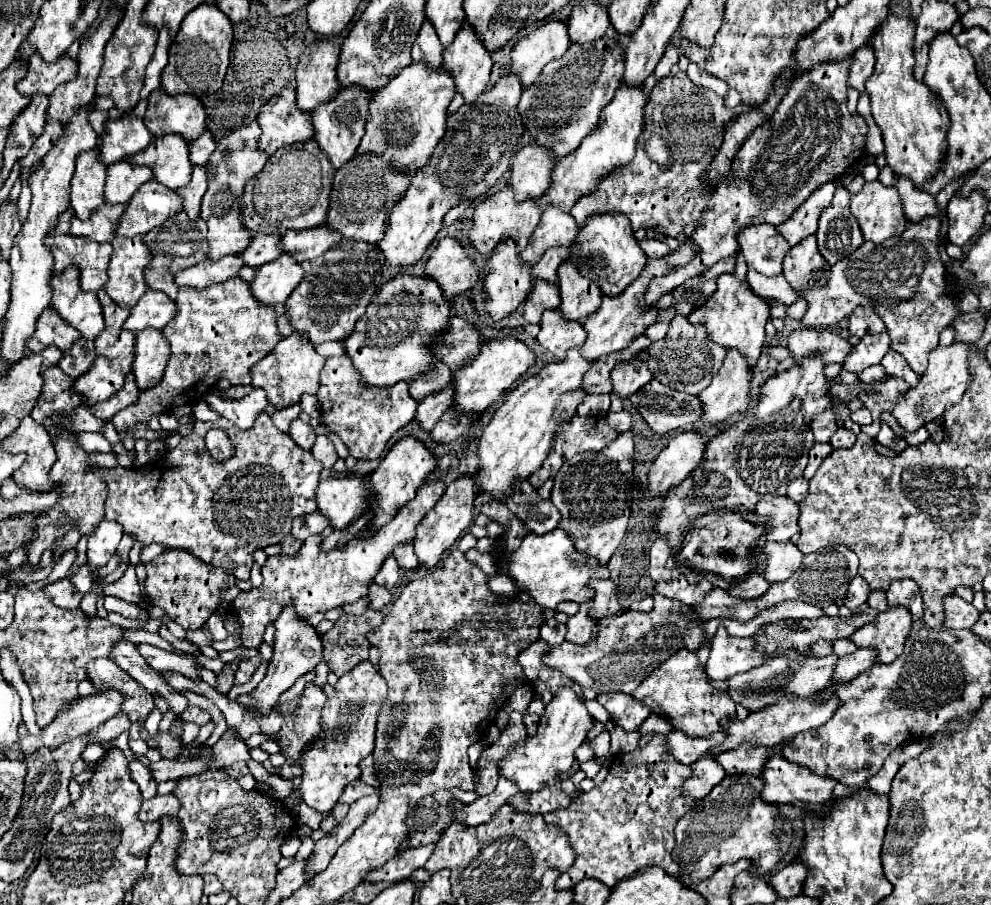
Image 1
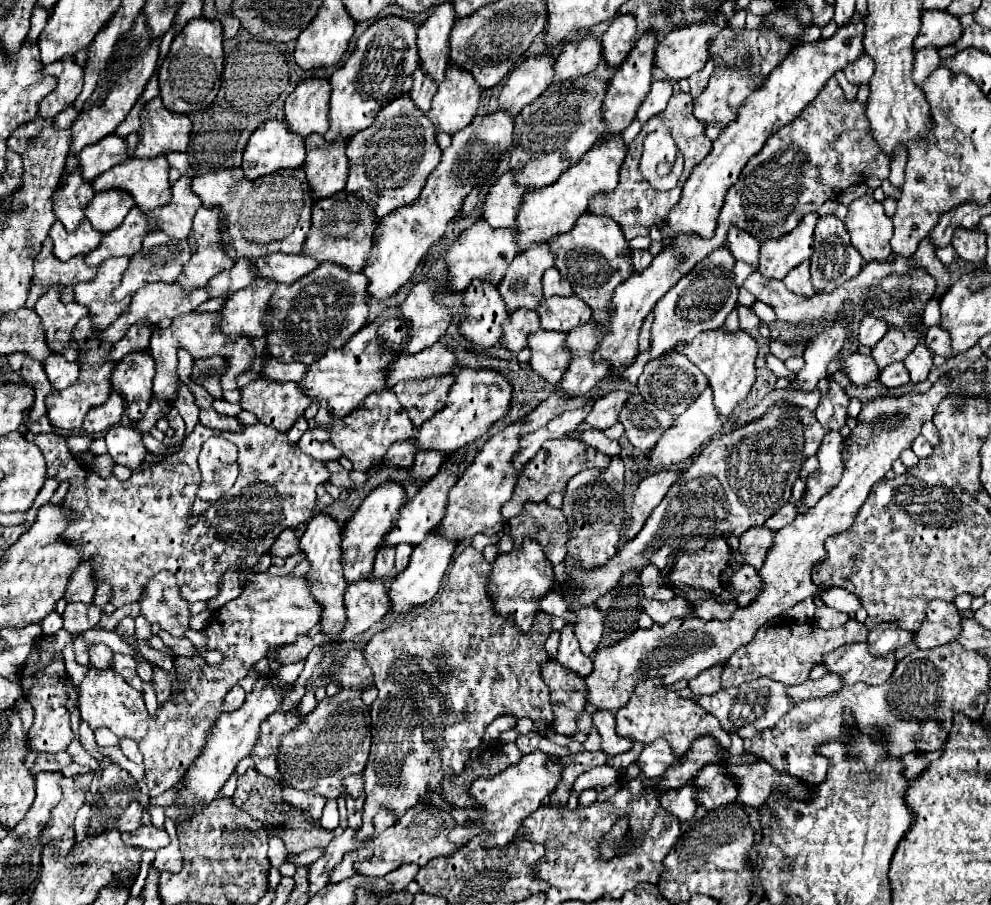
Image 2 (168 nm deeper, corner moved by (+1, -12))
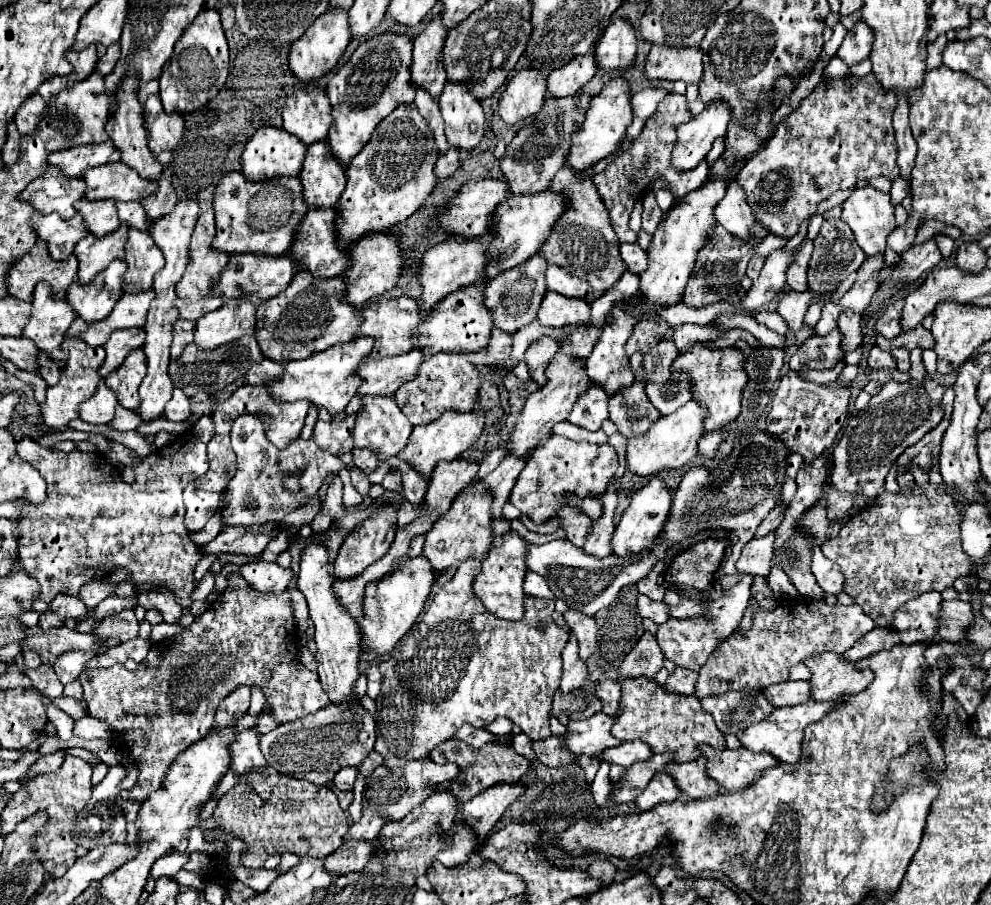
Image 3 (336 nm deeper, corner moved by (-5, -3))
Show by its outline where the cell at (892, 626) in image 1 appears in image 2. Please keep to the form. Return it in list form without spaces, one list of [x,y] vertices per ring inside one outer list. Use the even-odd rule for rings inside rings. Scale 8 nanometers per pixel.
[[[847,644],[823,656],[821,662],[829,674],[839,674],[843,686],[849,684],[883,684],[895,670],[895,654],[875,658],[869,654],[867,644]]]

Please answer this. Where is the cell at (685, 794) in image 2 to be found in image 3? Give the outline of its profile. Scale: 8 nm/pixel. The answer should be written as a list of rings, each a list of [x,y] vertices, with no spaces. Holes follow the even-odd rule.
[[[661,773],[661,775],[655,775],[651,779],[647,789],[637,797],[635,803],[637,803],[637,807],[641,811],[649,811],[661,801],[675,801],[679,797],[679,793],[681,793],[677,789],[679,787],[677,787],[675,779],[671,775],[667,775],[667,773]]]

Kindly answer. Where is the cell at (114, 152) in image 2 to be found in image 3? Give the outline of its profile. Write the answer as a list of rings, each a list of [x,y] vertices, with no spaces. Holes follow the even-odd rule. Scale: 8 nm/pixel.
[[[113,141],[97,143],[97,145],[81,145],[71,147],[63,151],[55,151],[49,155],[49,165],[57,165],[65,175],[79,177],[87,167],[99,167],[103,163],[109,163],[111,153],[115,151]]]

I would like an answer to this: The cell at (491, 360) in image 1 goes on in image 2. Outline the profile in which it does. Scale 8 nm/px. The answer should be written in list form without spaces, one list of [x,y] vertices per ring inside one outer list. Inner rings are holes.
[[[461,368],[461,372],[455,378],[455,384],[451,386],[445,408],[439,410],[431,420],[427,420],[427,424],[417,428],[415,432],[417,450],[437,450],[443,454],[453,454],[465,444],[487,434],[493,422],[497,422],[507,412],[509,400],[511,400],[511,384],[503,374],[489,368],[485,370]]]

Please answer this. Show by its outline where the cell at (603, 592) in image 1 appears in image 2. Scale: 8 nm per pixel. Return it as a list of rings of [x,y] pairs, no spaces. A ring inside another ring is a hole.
[[[587,606],[587,608],[577,608],[575,610],[575,636],[581,644],[581,650],[585,652],[585,656],[591,656],[603,636],[603,616],[595,606]]]

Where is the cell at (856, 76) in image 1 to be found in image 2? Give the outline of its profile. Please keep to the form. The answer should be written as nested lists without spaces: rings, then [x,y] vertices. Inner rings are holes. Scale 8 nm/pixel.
[[[861,54],[855,62],[847,64],[847,68],[843,72],[845,72],[845,76],[851,84],[859,86],[859,84],[869,84],[869,80],[873,76],[873,70],[875,70],[875,64],[873,64],[871,56]]]

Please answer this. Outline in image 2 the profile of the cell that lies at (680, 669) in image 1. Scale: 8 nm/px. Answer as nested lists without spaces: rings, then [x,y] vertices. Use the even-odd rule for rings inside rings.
[[[659,678],[641,680],[635,686],[635,692],[631,694],[629,702],[615,714],[615,720],[617,720],[617,734],[619,736],[641,742],[641,744],[649,744],[657,738],[665,738],[667,744],[671,744],[671,750],[679,756],[685,754],[689,744],[699,736],[713,736],[715,740],[719,740],[721,748],[731,746],[729,734],[719,728],[719,722],[715,720],[715,716],[705,712],[693,700],[681,698],[675,690],[667,690]]]

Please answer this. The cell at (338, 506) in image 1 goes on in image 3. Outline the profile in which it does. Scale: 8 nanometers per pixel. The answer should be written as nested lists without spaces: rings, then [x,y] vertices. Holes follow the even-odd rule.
[[[315,539],[307,543],[301,557],[301,567],[297,575],[297,587],[305,595],[309,613],[315,625],[315,643],[317,643],[317,675],[323,685],[323,689],[329,695],[331,703],[341,703],[343,699],[351,699],[353,683],[359,677],[359,645],[361,645],[361,631],[357,621],[349,615],[345,605],[335,597],[333,583],[337,577],[333,575],[333,565],[329,563],[329,551],[323,543],[317,543]]]

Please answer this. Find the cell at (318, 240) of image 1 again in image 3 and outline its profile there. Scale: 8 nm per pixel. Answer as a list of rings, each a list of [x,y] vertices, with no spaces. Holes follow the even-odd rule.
[[[231,255],[229,265],[225,267],[225,271],[221,273],[219,283],[213,287],[213,291],[227,295],[227,299],[235,297],[235,285],[243,291],[249,293],[253,303],[255,301],[265,301],[269,297],[279,295],[289,283],[291,279],[301,271],[301,267],[297,267],[297,263],[293,263],[293,259],[289,259],[289,255]]]

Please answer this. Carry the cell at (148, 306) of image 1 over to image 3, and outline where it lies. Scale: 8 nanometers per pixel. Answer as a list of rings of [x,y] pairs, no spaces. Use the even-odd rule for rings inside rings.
[[[133,327],[133,329],[125,329],[125,331],[115,331],[109,341],[103,345],[107,351],[107,359],[101,365],[101,377],[113,373],[123,359],[129,355],[129,351],[141,347],[145,341],[145,331],[141,327]]]

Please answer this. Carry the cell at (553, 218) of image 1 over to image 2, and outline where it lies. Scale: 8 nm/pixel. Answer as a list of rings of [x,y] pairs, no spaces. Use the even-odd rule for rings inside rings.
[[[547,244],[533,246],[527,252],[521,252],[507,266],[507,272],[497,286],[499,294],[507,304],[507,314],[517,310],[535,310],[541,302],[541,276],[547,268],[553,266],[553,254]]]

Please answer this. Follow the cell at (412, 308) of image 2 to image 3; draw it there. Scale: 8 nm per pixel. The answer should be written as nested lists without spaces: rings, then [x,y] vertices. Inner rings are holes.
[[[377,297],[369,303],[367,309],[359,309],[365,317],[365,323],[361,325],[361,335],[373,335],[375,345],[371,357],[393,357],[393,355],[405,355],[411,349],[417,347],[417,327],[421,325],[419,317],[419,305],[411,297],[399,297],[399,299],[387,299]]]

